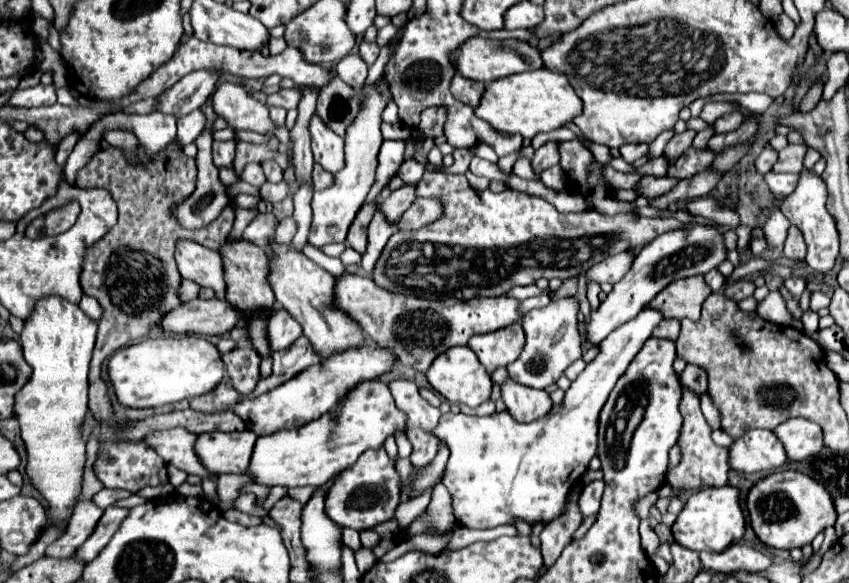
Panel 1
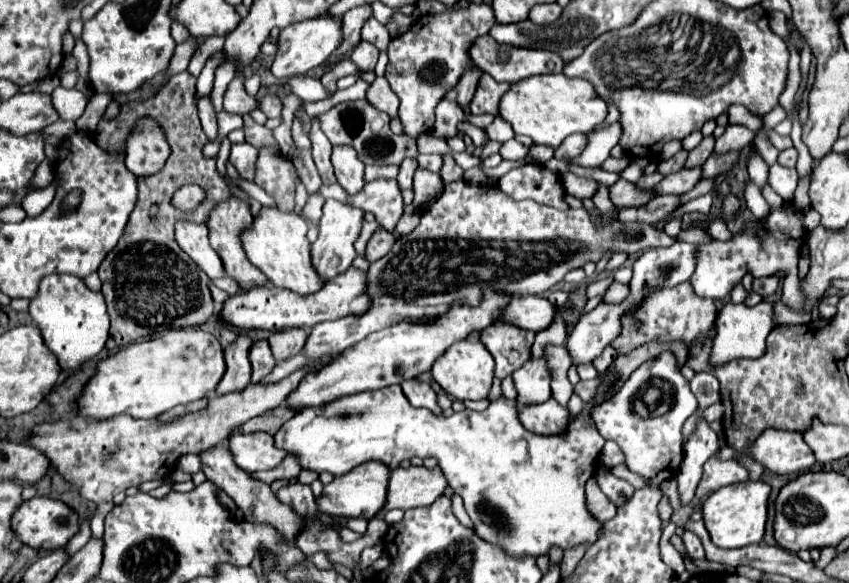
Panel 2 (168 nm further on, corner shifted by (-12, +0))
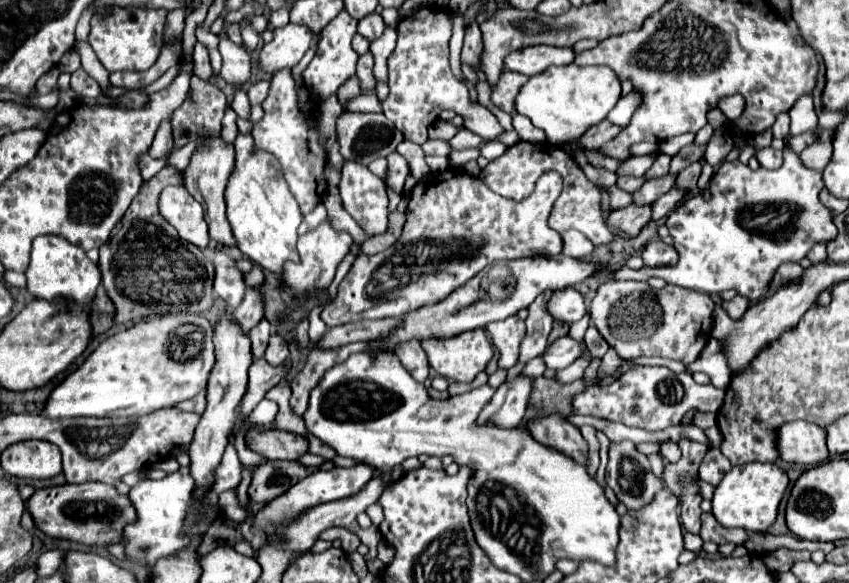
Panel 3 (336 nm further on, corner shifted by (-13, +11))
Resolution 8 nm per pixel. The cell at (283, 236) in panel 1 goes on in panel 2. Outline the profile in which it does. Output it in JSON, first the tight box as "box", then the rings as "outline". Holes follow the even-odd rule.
{"box":[302,195,324,225],"outline":[[[312,195],[312,197],[306,201],[304,209],[302,209],[302,217],[304,217],[308,223],[318,225],[318,223],[320,223],[320,217],[322,217],[322,205],[324,205],[324,199],[322,199],[320,195]]]}

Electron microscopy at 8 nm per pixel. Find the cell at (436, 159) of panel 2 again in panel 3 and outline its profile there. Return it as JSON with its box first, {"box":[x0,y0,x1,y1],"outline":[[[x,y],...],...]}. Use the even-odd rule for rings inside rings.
{"box":[449,128,483,150],"outline":[[[459,128],[459,132],[449,140],[453,150],[465,150],[465,148],[479,148],[483,144],[483,138],[467,128]]]}

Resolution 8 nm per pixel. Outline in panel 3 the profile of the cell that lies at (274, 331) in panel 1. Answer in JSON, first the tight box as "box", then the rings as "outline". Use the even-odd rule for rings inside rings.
{"box":[263,334,289,366],"outline":[[[273,334],[263,358],[265,358],[271,366],[281,366],[287,356],[289,356],[289,342],[287,342],[287,338],[283,338],[283,336],[279,336],[279,334]]]}

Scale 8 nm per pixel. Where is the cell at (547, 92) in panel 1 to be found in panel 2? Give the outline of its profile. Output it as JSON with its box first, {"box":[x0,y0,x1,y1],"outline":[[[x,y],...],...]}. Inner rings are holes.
{"box":[498,73,608,147],"outline":[[[564,73],[536,75],[520,83],[512,83],[508,93],[500,99],[498,115],[508,121],[514,133],[528,135],[540,145],[558,147],[572,133],[586,133],[604,121],[608,113],[606,103],[596,95],[586,79],[568,79]]]}

